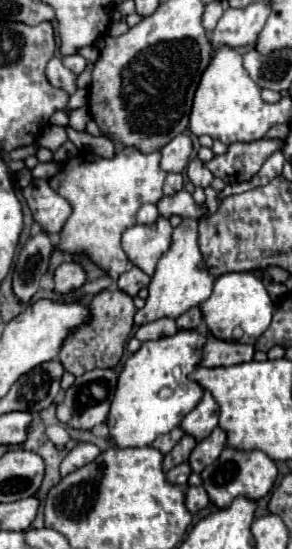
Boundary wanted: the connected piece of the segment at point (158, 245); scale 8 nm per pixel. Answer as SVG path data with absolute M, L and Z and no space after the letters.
M136 224L124 230L122 250L134 266L138 266L148 276L154 274L158 258L170 248L170 240L162 238L156 224Z

